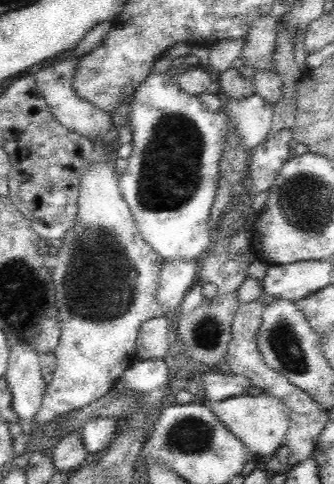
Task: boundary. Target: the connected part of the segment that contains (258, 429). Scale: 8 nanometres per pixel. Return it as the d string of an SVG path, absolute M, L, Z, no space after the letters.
M237 394L223 401L212 402L211 411L246 445L247 453L252 458L259 459L259 463L263 463L263 459L270 458L276 449L285 444L290 411L281 400L272 395Z

